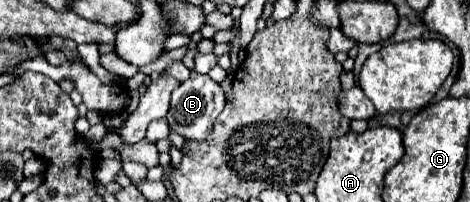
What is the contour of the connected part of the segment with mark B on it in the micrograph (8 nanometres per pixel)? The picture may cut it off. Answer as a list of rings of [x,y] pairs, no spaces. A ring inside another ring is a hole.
[[[192,73],[176,91],[172,91],[172,103],[166,119],[170,123],[170,129],[182,135],[184,139],[204,141],[210,135],[214,119],[223,111],[225,104],[225,93],[216,81],[212,81],[208,75]]]

